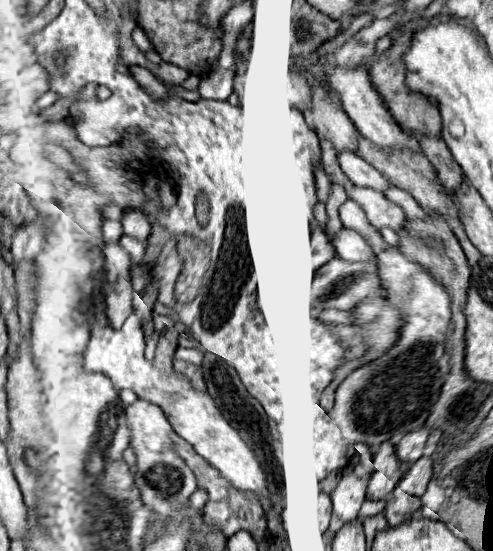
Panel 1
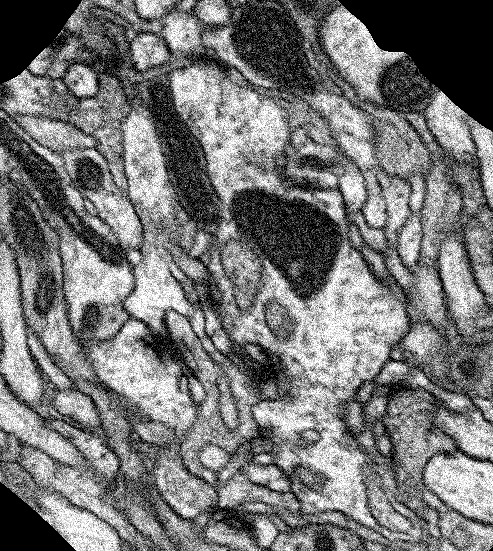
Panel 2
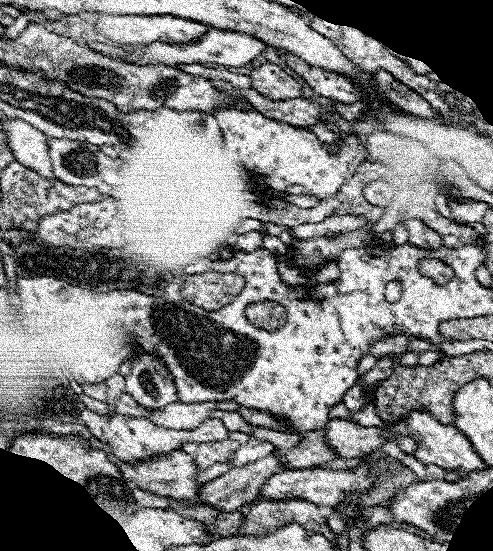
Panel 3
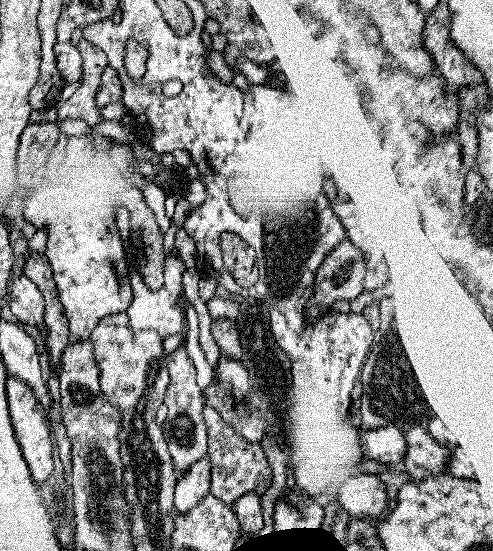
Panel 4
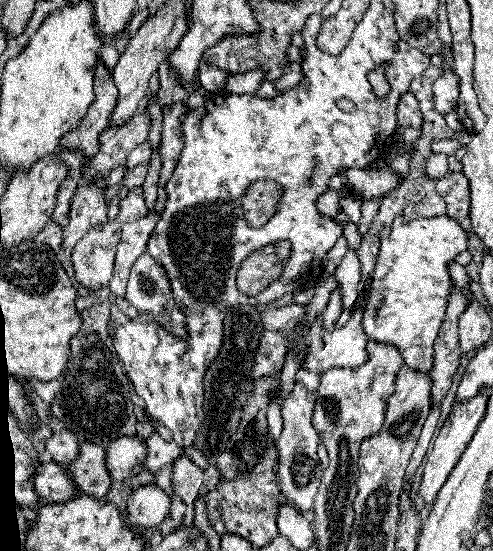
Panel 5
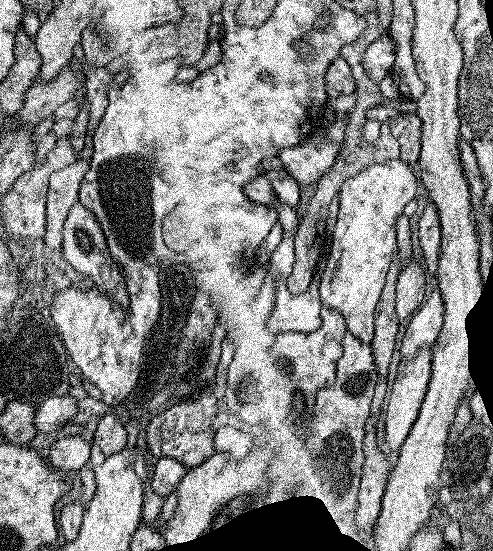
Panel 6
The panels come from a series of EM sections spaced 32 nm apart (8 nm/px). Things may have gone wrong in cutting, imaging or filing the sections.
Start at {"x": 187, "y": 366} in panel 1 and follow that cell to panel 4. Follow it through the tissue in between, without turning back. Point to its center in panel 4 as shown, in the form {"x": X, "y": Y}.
{"x": 225, "y": 332}

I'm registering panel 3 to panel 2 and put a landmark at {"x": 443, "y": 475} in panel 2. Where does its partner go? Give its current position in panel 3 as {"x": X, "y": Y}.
{"x": 474, "y": 402}

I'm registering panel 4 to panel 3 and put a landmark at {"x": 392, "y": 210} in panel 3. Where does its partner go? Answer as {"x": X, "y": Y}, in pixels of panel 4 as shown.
{"x": 95, "y": 130}

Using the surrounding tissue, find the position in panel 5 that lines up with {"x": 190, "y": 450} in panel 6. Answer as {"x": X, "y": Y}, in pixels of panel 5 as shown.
{"x": 256, "y": 529}

